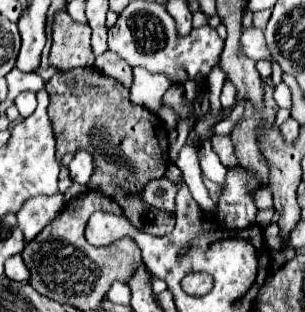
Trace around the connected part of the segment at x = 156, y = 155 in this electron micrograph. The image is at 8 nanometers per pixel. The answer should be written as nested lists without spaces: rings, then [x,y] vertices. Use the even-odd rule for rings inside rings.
[[[83,67],[57,71],[45,89],[51,97],[49,119],[57,139],[57,155],[87,149],[95,157],[95,175],[87,187],[95,189],[99,183],[113,183],[121,189],[129,185],[141,189],[147,181],[163,177],[169,163],[167,129],[161,127],[161,119],[153,111],[133,105],[129,89],[117,79],[103,75],[95,67]]]

